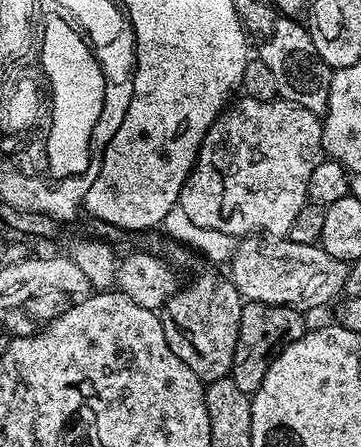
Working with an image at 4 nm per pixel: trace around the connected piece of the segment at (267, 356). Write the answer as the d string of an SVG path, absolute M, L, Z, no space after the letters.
M244 301L242 323L238 323L238 347L234 347L234 363L230 374L232 382L249 395L262 387L270 363L290 343L302 339L306 331L305 314L289 305L271 305L257 301Z

